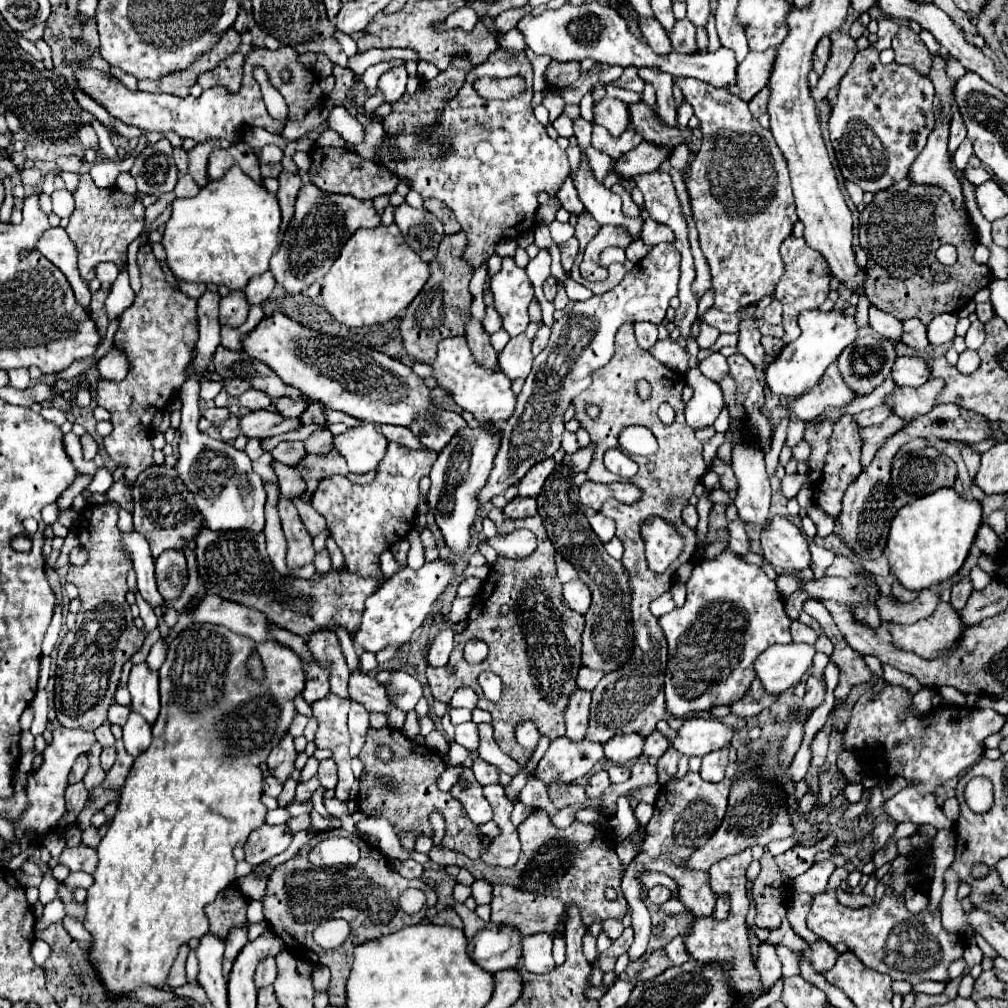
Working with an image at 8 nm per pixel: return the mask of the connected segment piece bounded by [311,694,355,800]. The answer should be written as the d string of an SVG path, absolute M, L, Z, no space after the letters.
M327 694L323 700L311 704L313 716L319 722L319 730L315 736L315 744L319 748L327 748L333 752L333 760L337 762L337 788L335 798L347 800L349 790L355 782L351 770L351 756L349 756L349 732L347 732L347 714L349 714L351 700L341 698L337 694Z

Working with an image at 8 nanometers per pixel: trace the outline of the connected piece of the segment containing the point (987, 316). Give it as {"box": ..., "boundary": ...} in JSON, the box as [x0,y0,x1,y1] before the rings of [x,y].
{"box":[976,302,995,323],"boundary":[[[990,302],[978,303],[976,305],[976,311],[978,319],[983,323],[987,323],[993,316],[995,316],[995,312]]]}

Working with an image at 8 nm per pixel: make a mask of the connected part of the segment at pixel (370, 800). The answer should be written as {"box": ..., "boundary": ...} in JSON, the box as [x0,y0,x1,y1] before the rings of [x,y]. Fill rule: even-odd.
{"box":[357,728,487,860],"boundary":[[[369,728],[367,742],[365,742],[365,746],[359,754],[359,760],[363,762],[363,774],[359,778],[357,804],[359,804],[359,810],[367,818],[379,818],[379,816],[387,818],[397,836],[401,832],[411,832],[415,838],[419,838],[419,836],[435,838],[429,816],[433,812],[439,812],[445,820],[445,836],[443,836],[439,846],[449,848],[449,850],[457,850],[457,852],[465,854],[471,860],[479,858],[481,850],[487,844],[485,836],[477,830],[477,826],[473,822],[469,822],[461,816],[461,810],[463,810],[461,802],[451,798],[451,794],[441,792],[437,788],[437,778],[445,770],[443,758],[439,754],[435,754],[425,744],[415,744],[415,742],[407,740],[397,730],[391,730],[391,728],[373,730],[373,728]],[[377,744],[389,744],[395,758],[387,764],[379,762],[377,756],[373,754]]]}

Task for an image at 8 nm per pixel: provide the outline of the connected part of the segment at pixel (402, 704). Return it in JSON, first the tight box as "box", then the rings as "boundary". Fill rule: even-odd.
{"box":[385,670,423,712],"boundary":[[[389,670],[389,680],[385,682],[389,702],[403,712],[415,708],[417,700],[423,696],[423,688],[417,678],[405,670]]]}

